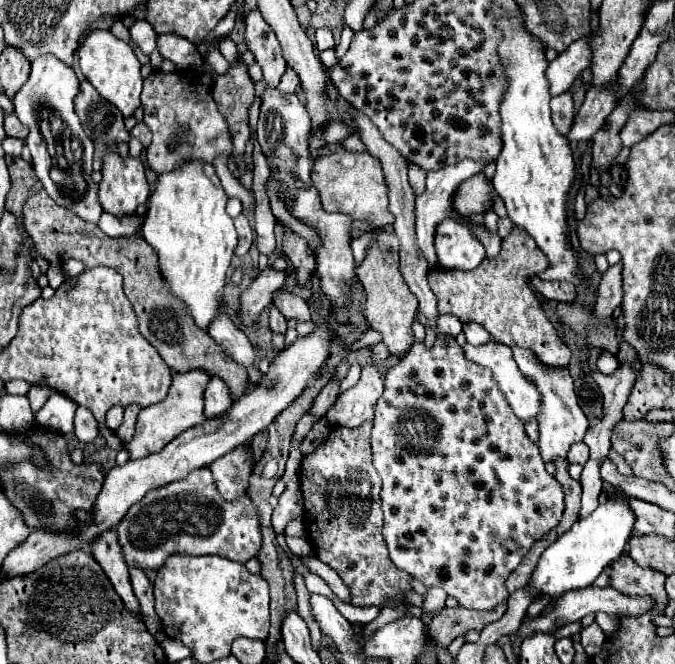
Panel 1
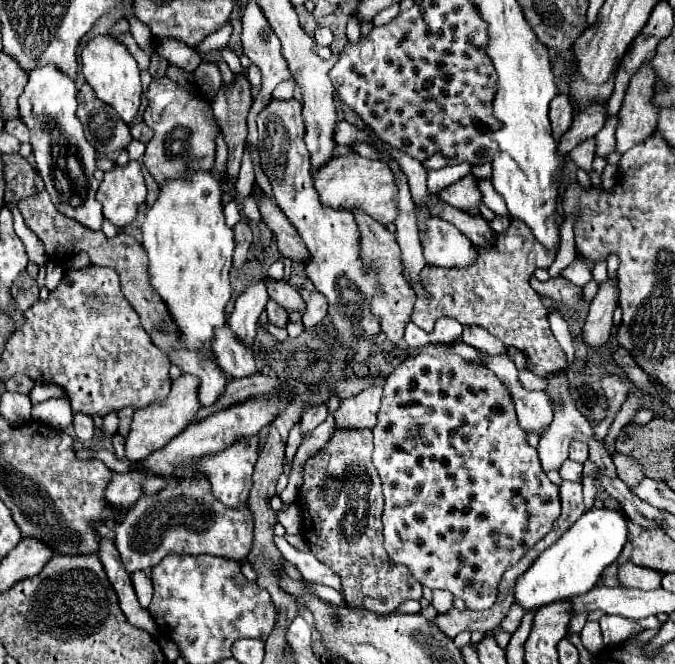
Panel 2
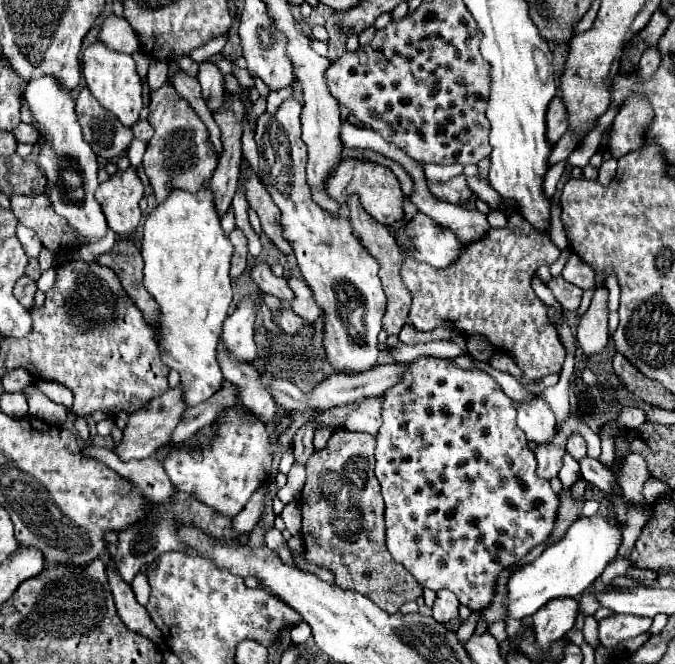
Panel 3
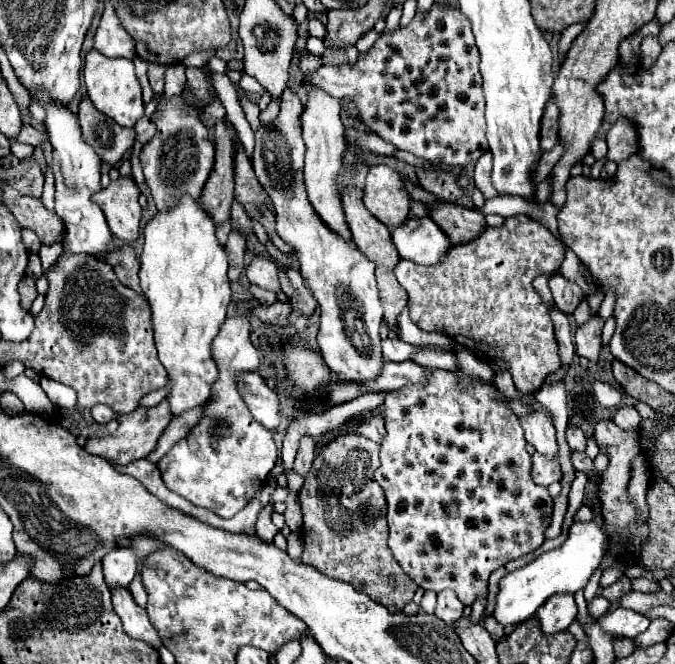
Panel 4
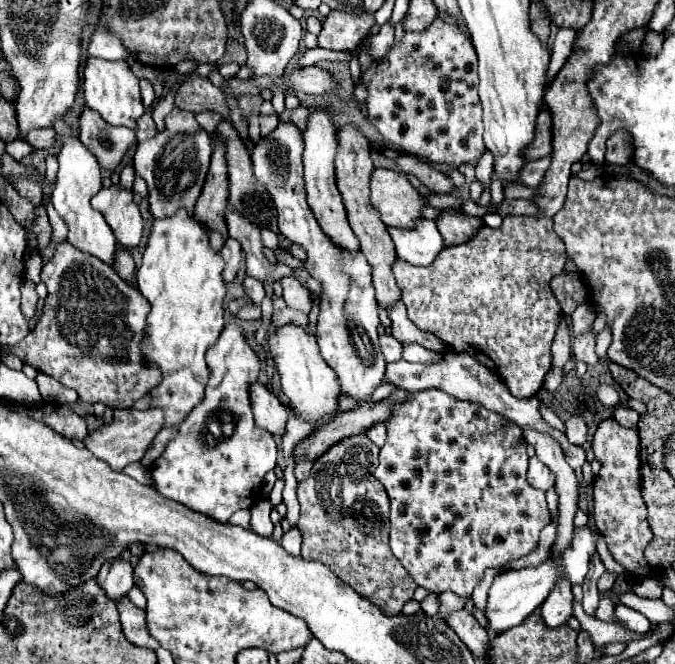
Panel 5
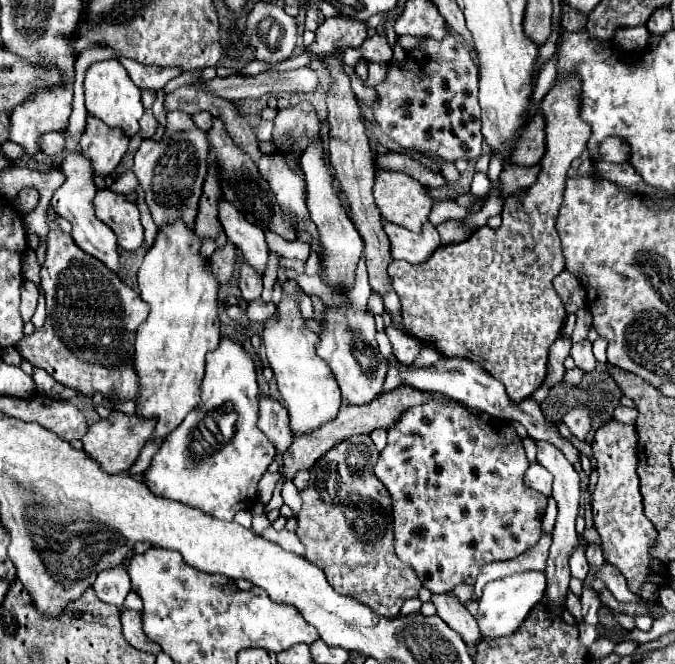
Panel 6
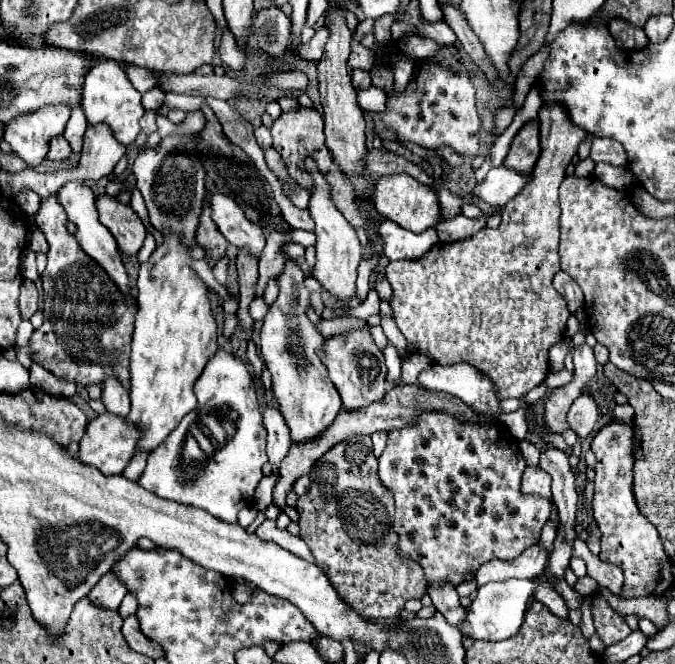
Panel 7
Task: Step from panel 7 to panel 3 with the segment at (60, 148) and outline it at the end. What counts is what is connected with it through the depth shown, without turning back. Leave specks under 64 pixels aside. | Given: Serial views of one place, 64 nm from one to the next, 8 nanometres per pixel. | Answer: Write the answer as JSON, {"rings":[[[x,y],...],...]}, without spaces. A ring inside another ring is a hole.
{"rings":[[[24,122],[18,124],[18,128],[14,128],[12,134],[14,134],[16,140],[22,142],[22,144],[36,144],[36,142],[38,142],[38,132],[34,130],[34,126],[24,124]]]}

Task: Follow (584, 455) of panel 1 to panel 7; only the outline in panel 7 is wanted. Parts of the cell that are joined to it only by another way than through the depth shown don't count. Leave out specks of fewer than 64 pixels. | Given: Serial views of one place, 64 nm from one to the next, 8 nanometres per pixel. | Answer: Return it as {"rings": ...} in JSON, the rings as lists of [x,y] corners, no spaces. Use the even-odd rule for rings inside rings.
{"rings":[[[582,394],[580,398],[576,398],[566,414],[570,428],[578,434],[580,440],[584,440],[592,432],[596,418],[598,418],[598,408],[590,394]]]}

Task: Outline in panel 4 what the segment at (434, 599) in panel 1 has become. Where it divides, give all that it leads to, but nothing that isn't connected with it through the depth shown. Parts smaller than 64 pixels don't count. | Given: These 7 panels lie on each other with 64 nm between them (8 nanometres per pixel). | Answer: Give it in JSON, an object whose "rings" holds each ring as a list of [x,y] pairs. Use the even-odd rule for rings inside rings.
{"rings":[[[450,590],[438,592],[438,604],[436,604],[436,612],[434,612],[436,618],[444,620],[446,624],[454,624],[456,620],[460,620],[462,608],[464,608],[464,604],[458,600],[458,596],[454,596],[454,592],[450,592]]]}

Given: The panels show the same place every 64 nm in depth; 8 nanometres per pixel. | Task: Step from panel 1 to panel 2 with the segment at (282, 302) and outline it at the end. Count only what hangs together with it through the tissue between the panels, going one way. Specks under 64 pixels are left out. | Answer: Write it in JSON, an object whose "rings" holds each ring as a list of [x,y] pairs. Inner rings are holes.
{"rings":[[[270,280],[268,294],[272,300],[276,300],[286,312],[304,312],[306,304],[296,288],[292,288],[286,280]]]}

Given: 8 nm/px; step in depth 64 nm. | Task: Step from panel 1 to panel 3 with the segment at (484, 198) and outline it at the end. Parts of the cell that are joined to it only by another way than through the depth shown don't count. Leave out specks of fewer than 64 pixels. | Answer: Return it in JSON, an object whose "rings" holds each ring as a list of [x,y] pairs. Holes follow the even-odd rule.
{"rings":[[[456,176],[454,180],[448,180],[448,182],[428,182],[428,188],[430,192],[438,198],[438,200],[446,200],[450,204],[460,204],[464,206],[470,198],[472,198],[472,190],[468,186],[468,180],[466,176]]]}

